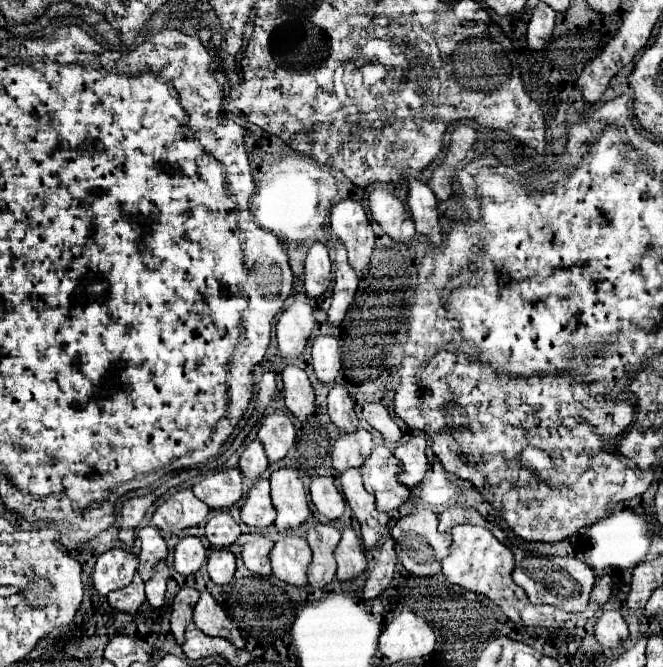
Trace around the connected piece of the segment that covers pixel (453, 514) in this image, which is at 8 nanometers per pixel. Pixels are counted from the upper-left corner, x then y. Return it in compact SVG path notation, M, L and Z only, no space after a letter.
M447 508L445 512L439 514L439 530L447 532L457 524L475 524L475 520L485 520L477 510L473 508Z

